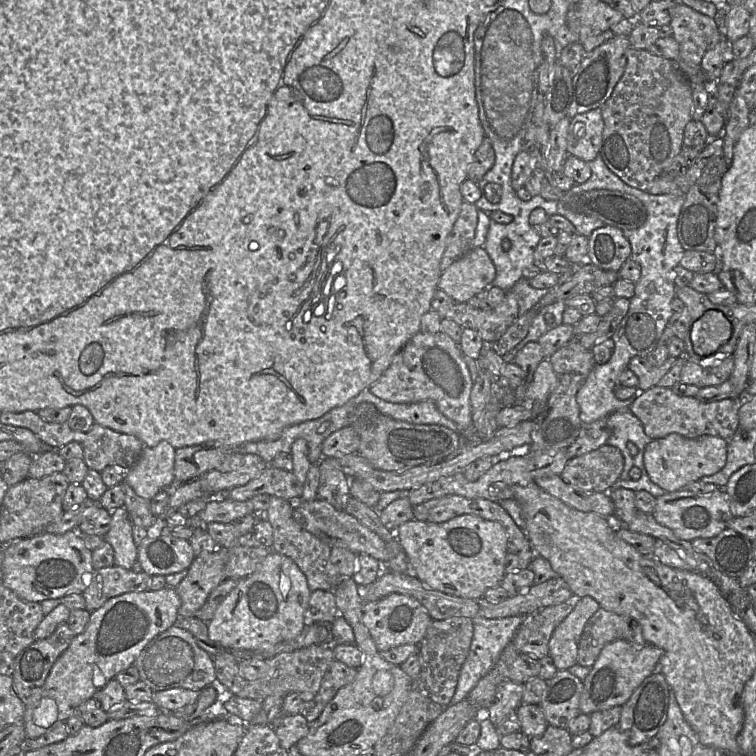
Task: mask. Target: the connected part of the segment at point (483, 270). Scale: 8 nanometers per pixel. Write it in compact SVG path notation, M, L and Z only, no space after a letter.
M483 247L471 248L440 276L438 288L457 303L467 303L475 294L487 290L496 275L495 266Z

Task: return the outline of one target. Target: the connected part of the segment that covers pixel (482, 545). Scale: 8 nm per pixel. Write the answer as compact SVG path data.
M471 514L459 515L441 523L411 519L401 524L394 532L407 555L411 572L431 589L457 597L481 598L487 589L501 584L505 575L507 533L498 521Z

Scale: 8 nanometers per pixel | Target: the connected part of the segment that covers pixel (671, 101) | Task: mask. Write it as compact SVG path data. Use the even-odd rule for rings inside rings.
M630 47L625 71L600 110L604 129L599 155L609 170L624 183L647 192L654 179L670 165L682 149L685 127L692 120L692 85L679 69L677 61Z

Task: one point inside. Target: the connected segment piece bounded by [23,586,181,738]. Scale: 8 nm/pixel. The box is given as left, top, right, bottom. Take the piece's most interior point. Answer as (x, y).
(117, 632)

